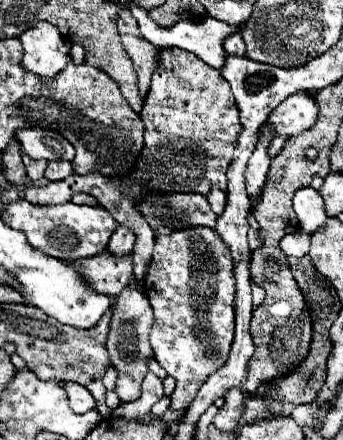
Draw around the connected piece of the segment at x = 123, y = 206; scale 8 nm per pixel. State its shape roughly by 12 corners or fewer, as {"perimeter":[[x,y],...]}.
{"perimeter":[[163,49],[129,177],[31,185],[33,205],[93,195],[135,233],[143,281],[155,233],[147,191],[225,191],[241,131],[229,83]]}

